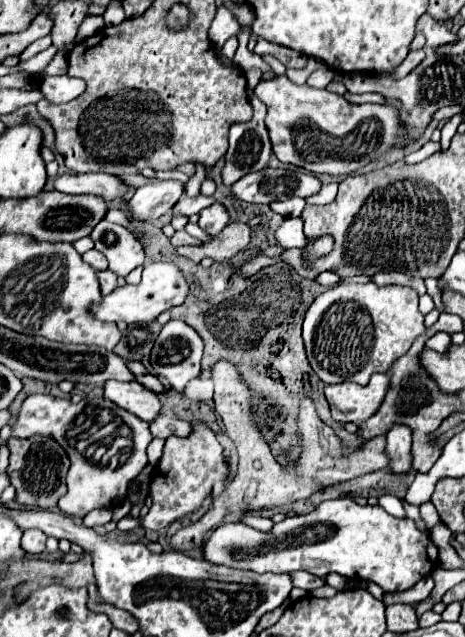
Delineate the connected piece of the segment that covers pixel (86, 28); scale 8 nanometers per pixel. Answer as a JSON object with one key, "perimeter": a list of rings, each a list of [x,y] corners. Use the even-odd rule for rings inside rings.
{"perimeter":[[[87,16],[87,20],[81,24],[81,28],[77,32],[77,42],[101,32],[101,28],[105,28],[105,22],[101,16]]]}

